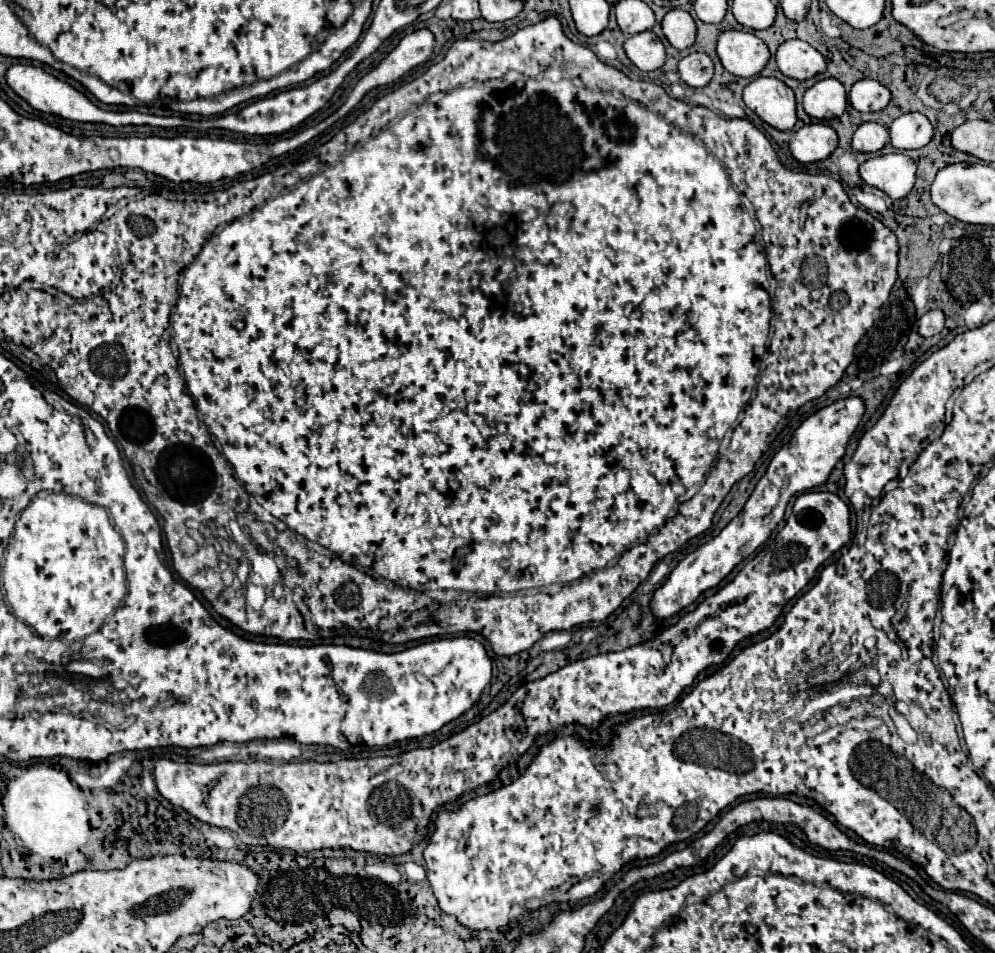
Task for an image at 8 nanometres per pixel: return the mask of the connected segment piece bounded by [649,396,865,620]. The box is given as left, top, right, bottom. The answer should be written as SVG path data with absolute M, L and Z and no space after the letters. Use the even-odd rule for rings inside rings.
M849 396L837 400L815 414L811 414L793 434L789 444L785 444L769 462L763 478L757 482L753 494L749 496L743 510L707 544L685 556L669 578L653 592L651 612L653 618L667 620L695 602L705 590L715 588L743 558L753 554L773 532L773 528L783 520L787 502L793 494L801 494L815 486L825 484L835 464L843 458L849 438L859 426L865 414L865 402L859 396Z

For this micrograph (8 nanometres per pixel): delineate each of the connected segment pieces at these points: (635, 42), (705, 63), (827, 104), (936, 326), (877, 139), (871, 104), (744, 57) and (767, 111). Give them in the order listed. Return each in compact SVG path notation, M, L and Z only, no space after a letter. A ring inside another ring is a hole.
M651 30L629 36L625 42L625 52L629 60L643 72L657 70L665 64L665 46Z
M693 52L679 62L679 76L693 88L703 88L713 78L713 62L705 52Z
M835 78L819 80L805 92L803 108L811 118L817 120L831 120L845 112L847 106L847 92L843 84Z
M933 308L929 312L925 312L921 318L919 318L919 326L917 326L917 332L919 336L923 338L929 338L929 336L935 336L943 330L943 322L945 322L945 314L941 308Z
M877 122L861 124L853 134L853 150L857 152L879 152L889 140L887 128Z
M859 80L849 92L851 104L859 112L879 112L891 102L891 92L877 80Z
M727 30L717 42L717 54L727 72L743 78L757 76L769 62L767 44L753 32Z
M755 78L743 90L745 104L769 126L791 130L797 122L795 94L779 78Z

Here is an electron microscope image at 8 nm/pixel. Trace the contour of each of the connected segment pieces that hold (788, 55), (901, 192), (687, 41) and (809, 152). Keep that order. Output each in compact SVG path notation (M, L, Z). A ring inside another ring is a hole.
M787 40L777 48L779 70L795 80L807 80L825 72L827 62L819 50L803 40Z
M899 152L875 156L859 166L859 174L869 186L883 190L893 200L901 200L915 184L915 162Z
M675 8L669 10L661 22L663 34L669 40L669 44L677 50L689 48L695 42L695 20L691 18L689 12Z
M821 122L807 124L795 132L789 144L793 158L801 164L811 164L825 160L837 148L837 132Z

